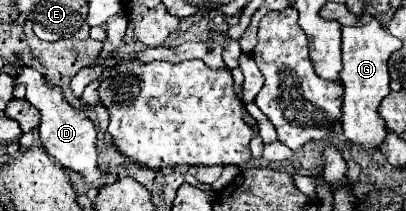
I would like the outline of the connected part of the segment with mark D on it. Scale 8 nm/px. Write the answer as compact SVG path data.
M24 66L22 70L18 70L16 82L26 86L26 100L28 100L34 108L38 108L38 112L42 114L38 132L40 132L40 140L42 140L46 152L48 152L56 162L60 162L62 166L66 166L68 170L74 170L76 174L80 174L86 184L96 184L96 182L100 182L102 170L100 170L100 166L98 166L98 156L96 156L96 146L94 146L94 144L96 144L96 130L94 130L94 124L84 116L84 112L72 108L72 106L64 100L60 88L52 88L52 86L44 80L44 76L42 76L40 72L36 72L34 68Z

